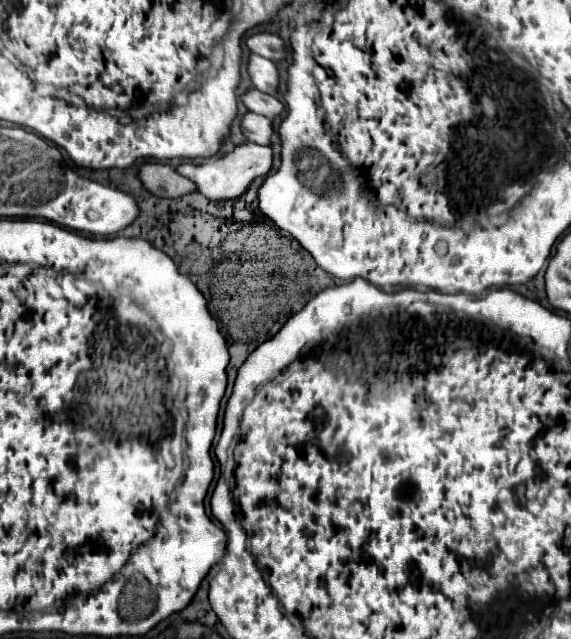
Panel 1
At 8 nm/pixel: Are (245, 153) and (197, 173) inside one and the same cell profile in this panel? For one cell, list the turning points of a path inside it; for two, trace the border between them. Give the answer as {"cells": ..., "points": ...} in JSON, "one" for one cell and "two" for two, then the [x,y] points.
{"cells":"one","points":[[223,166]]}

